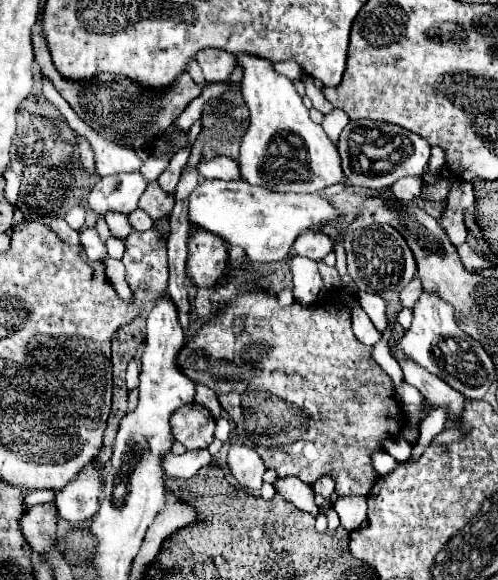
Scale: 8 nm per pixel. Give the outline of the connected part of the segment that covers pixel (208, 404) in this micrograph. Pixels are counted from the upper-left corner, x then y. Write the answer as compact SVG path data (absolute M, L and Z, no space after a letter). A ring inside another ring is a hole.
M197 384L195 390L197 390L197 394L195 394L195 402L201 404L201 406L205 406L215 418L219 418L219 416L221 416L221 404L219 404L215 392L209 390L207 386L199 386L199 384Z

